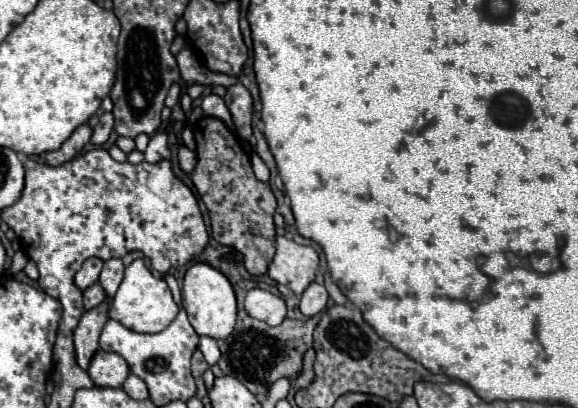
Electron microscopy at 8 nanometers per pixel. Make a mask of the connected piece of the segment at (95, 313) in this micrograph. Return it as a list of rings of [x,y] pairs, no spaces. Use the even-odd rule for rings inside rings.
[[[105,298],[99,306],[87,310],[81,320],[79,326],[75,330],[75,352],[77,352],[77,362],[83,370],[87,370],[93,354],[99,350],[99,334],[105,326],[105,322],[109,320],[109,306],[111,306],[111,298]]]

